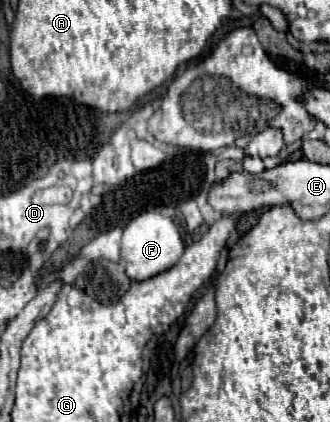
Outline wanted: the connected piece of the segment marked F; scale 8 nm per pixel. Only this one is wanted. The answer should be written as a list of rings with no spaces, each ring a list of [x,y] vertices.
[[[144,211],[136,215],[126,227],[122,235],[122,263],[126,265],[126,275],[132,281],[144,281],[154,277],[168,267],[172,267],[184,251],[184,243],[174,221],[158,211]]]

